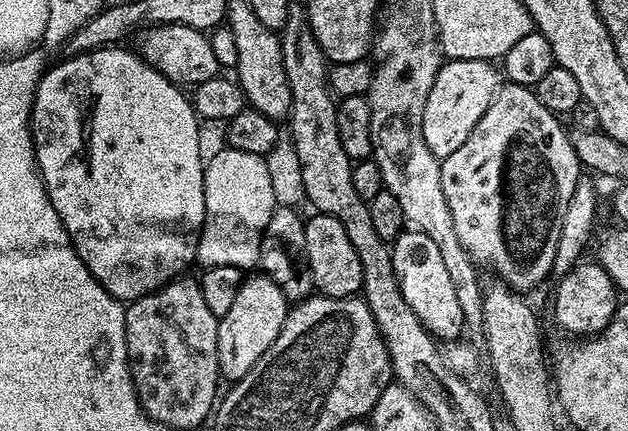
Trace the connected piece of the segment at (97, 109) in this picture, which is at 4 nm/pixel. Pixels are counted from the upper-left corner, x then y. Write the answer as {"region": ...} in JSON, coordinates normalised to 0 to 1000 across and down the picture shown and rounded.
{"region":[[[177,104],[177,107],[170,107],[170,109],[166,109],[166,111],[162,111],[162,114],[158,114],[158,116],[142,116],[142,118],[139,118],[139,123],[135,123],[135,125],[123,125],[123,128],[119,128],[119,130],[118,130],[118,135],[104,135],[104,137],[102,137],[102,139],[97,139],[97,146],[94,146],[94,148],[92,148],[92,153],[88,153],[88,148],[84,148],[84,151],[80,151],[80,153],[78,153],[78,155],[76,155],[76,160],[73,160],[73,165],[72,165],[72,169],[70,169],[70,172],[67,172],[67,174],[65,174],[65,186],[64,186],[64,190],[61,190],[61,195],[59,195],[59,209],[57,209],[57,213],[54,213],[54,218],[53,218],[53,253],[51,253],[51,255],[48,255],[48,258],[46,258],[46,299],[48,299],[48,302],[51,302],[51,306],[53,306],[53,360],[54,360],[54,362],[57,362],[57,367],[59,367],[59,401],[61,401],[61,404],[64,404],[64,406],[65,406],[65,415],[67,415],[67,418],[68,418],[68,427],[70,427],[70,429],[72,429],[72,443],[73,443],[73,445],[75,445],[75,455],[76,455],[76,457],[78,457],[78,462],[80,462],[80,464],[81,464],[81,483],[88,483],[88,492],[94,492],[94,510],[100,510],[100,529],[107,529],[107,548],[108,548],[108,550],[110,550],[110,552],[111,552],[111,555],[113,555],[113,557],[115,557],[115,561],[116,561],[116,573],[118,573],[118,575],[119,575],[119,585],[121,585],[121,587],[123,587],[123,589],[124,589],[124,592],[126,592],[126,594],[127,594],[127,599],[129,599],[129,601],[131,601],[131,603],[132,603],[132,613],[139,613],[139,622],[140,622],[140,624],[142,624],[142,629],[143,629],[143,631],[145,631],[145,640],[151,640],[151,650],[158,650],[158,659],[164,659],[164,668],[170,668],[170,677],[177,677],[177,687],[183,687],[183,689],[185,689],[185,691],[189,691],[189,694],[193,694],[193,698],[194,698],[194,703],[199,703],[199,705],[204,705],[204,703],[209,703],[209,701],[213,701],[213,698],[215,698],[215,694],[217,694],[217,691],[226,691],[226,689],[228,689],[228,687],[234,687],[234,684],[236,684],[236,682],[239,682],[239,680],[240,680],[240,677],[247,677],[247,675],[248,675],[248,673],[252,673],[252,668],[253,668],[253,666],[256,666],[256,664],[264,664],[264,659],[266,659],[266,657],[268,657],[268,654],[274,654],[274,652],[275,652],[275,647],[279,647],[279,645],[287,645],[287,643],[290,643],[290,638],[293,638],[293,636],[295,636],[295,633],[296,633],[296,629],[299,629],[299,626],[295,626],[295,624],[298,624],[298,622],[299,622],[299,617],[301,617],[301,615],[304,615],[304,613],[306,613],[306,615],[309,615],[309,608],[311,608],[311,601],[312,601],[312,596],[314,596],[314,568],[315,568],[315,566],[317,566],[317,557],[318,557],[318,555],[320,555],[320,531],[322,531],[322,529],[323,529],[323,520],[325,520],[325,517],[326,517],[326,466],[325,466],[325,464],[323,464],[323,408],[325,408],[325,406],[326,406],[326,376],[325,376],[325,374],[323,374],[323,357],[322,357],[322,367],[320,367],[320,292],[322,292],[322,285],[320,285],[320,283],[318,283],[318,281],[317,281],[317,276],[315,276],[315,271],[314,271],[314,258],[312,258],[312,255],[309,255],[309,251],[307,251],[307,241],[306,241],[306,234],[304,234],[304,227],[303,227],[303,220],[301,220],[301,218],[299,218],[299,216],[296,216],[296,211],[295,211],[295,209],[293,209],[293,206],[290,206],[290,202],[287,202],[287,200],[283,200],[283,197],[282,197],[282,193],[280,193],[280,190],[275,190],[275,188],[274,188],[274,186],[271,186],[271,181],[268,181],[268,179],[266,179],[266,176],[260,176],[260,174],[258,174],[258,172],[255,172],[255,167],[253,167],[253,165],[250,165],[250,158],[248,158],[248,155],[247,155],[247,153],[242,153],[242,148],[240,148],[240,146],[237,146],[237,144],[232,144],[232,142],[231,142],[231,137],[229,137],[229,135],[226,135],[226,132],[225,132],[225,128],[223,128],[223,125],[220,125],[220,123],[217,123],[217,121],[213,121],[213,118],[212,118],[212,116],[210,116],[210,114],[205,114],[205,116],[207,116],[207,118],[205,118],[205,116],[193,116],[193,114],[199,114],[199,111],[188,111],[188,109],[186,109],[186,107],[185,107],[185,104]]]}

